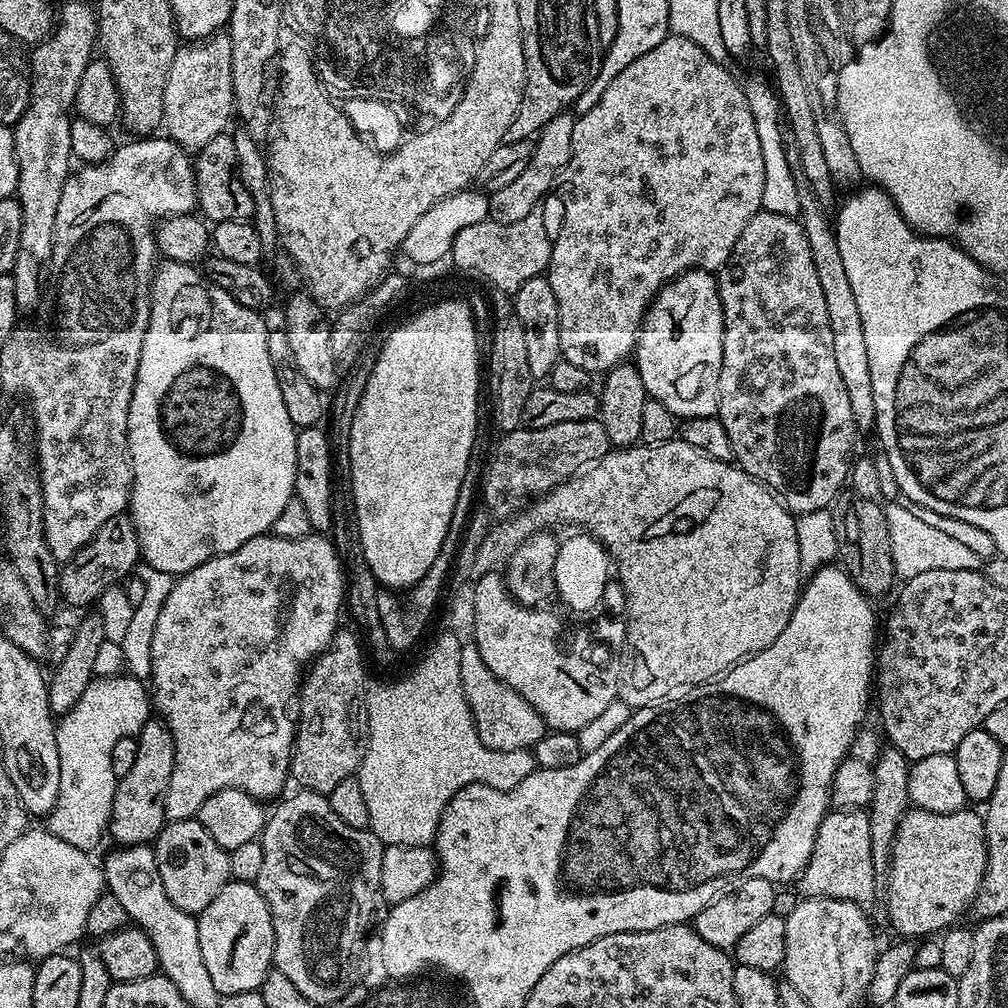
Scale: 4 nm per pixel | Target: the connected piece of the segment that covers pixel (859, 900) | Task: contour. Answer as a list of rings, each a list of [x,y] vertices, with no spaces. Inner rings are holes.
[[[832,810],[818,826],[816,845],[810,862],[798,877],[799,891],[805,897],[825,896],[849,900],[861,906],[876,896],[878,885],[870,862],[870,822],[864,810]]]

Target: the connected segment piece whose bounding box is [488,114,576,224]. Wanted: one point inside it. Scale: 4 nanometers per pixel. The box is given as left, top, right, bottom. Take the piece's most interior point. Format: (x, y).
(552, 149)

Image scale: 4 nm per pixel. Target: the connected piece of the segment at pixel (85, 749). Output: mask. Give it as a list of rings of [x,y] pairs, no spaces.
[[[121,674],[118,676],[98,676],[92,679],[90,686],[86,686],[86,690],[82,694],[82,698],[78,698],[78,702],[74,702],[74,706],[67,714],[59,717],[56,725],[56,737],[58,738],[58,758],[60,759],[60,777],[58,778],[58,802],[54,806],[54,810],[46,818],[47,831],[53,832],[58,838],[62,838],[62,842],[70,842],[70,846],[74,846],[78,850],[91,853],[92,848],[96,848],[100,844],[100,839],[106,836],[110,828],[110,821],[112,819],[112,803],[114,802],[114,794],[116,793],[116,786],[118,779],[111,770],[111,755],[114,746],[117,745],[120,738],[127,736],[137,737],[142,730],[142,726],[150,719],[150,692],[146,687],[145,681],[139,680],[129,674]]]

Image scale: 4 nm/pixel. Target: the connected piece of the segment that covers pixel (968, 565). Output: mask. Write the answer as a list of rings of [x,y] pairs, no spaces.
[[[895,500],[889,501],[888,504],[883,509],[886,514],[887,530],[890,531],[891,556],[894,558],[895,572],[899,579],[905,580],[917,574],[924,574],[927,570],[979,571],[983,567],[984,559],[967,545],[929,526],[913,513],[899,506]]]

